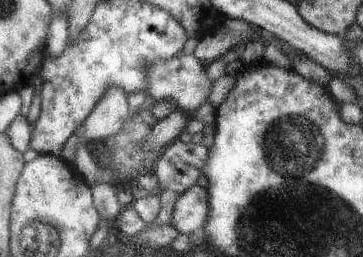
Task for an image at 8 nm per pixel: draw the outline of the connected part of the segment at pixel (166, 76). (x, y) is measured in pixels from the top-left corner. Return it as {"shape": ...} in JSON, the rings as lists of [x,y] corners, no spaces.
{"shape":[[[180,55],[170,59],[154,60],[145,71],[147,93],[157,101],[171,101],[178,110],[192,111],[204,104],[216,79],[207,75],[199,59],[191,55]]]}

